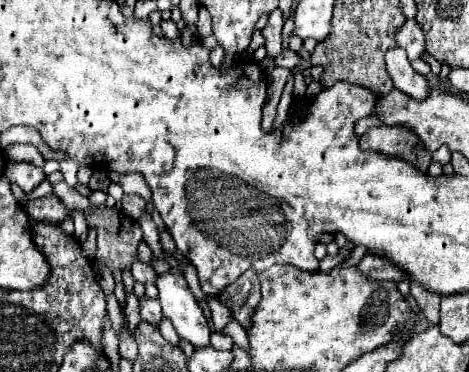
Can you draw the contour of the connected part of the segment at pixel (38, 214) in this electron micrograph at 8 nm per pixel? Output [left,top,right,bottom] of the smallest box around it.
[25,194,71,226]

